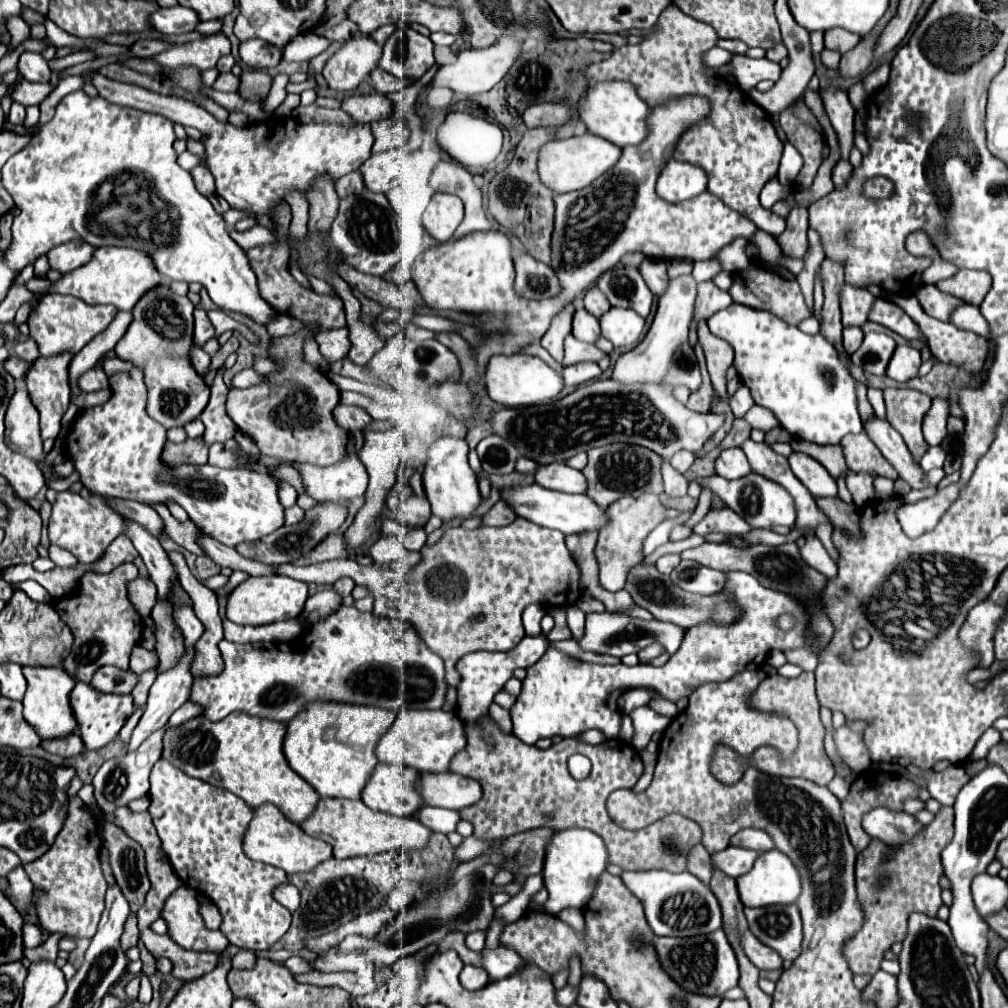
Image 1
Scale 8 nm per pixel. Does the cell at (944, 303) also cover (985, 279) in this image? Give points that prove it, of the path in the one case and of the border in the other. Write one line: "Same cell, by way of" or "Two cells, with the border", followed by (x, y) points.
Two cells, with the border (937, 285), (939, 290), (942, 290), (947, 294), (951, 294), (951, 296), (956, 296), (964, 300)

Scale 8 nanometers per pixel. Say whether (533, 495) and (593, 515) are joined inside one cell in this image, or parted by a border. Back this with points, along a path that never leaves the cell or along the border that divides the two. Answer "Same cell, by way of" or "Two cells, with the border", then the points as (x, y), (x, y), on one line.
Same cell, by way of (563, 510)

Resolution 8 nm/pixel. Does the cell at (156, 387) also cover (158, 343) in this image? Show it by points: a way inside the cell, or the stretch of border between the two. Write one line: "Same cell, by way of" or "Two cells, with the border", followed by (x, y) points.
Same cell, by way of (152, 364)

